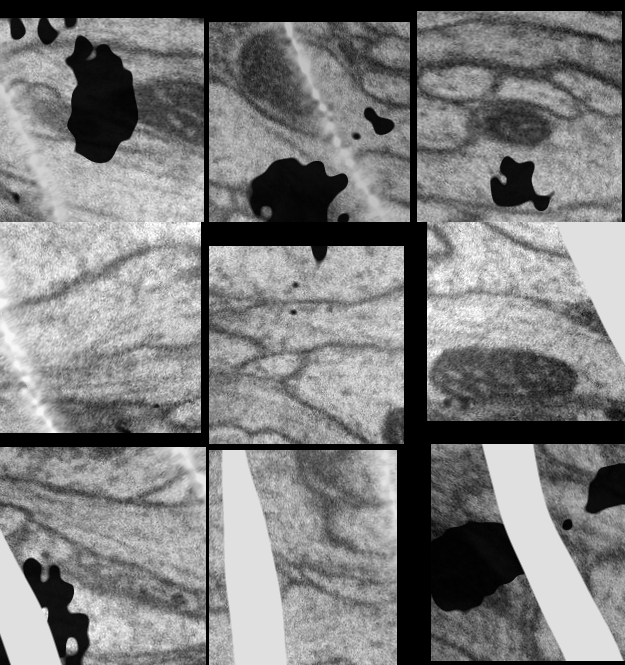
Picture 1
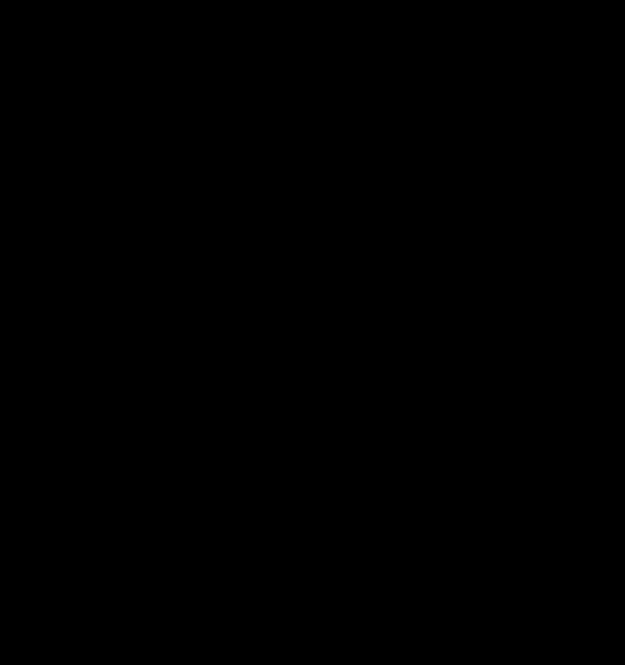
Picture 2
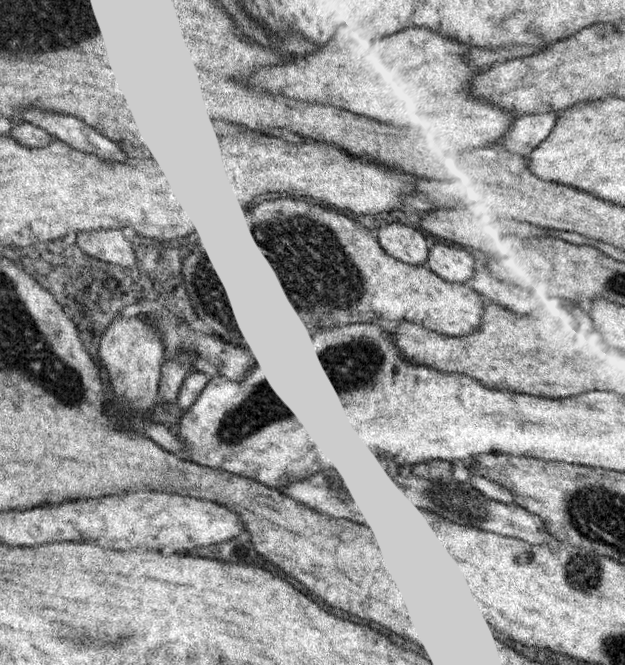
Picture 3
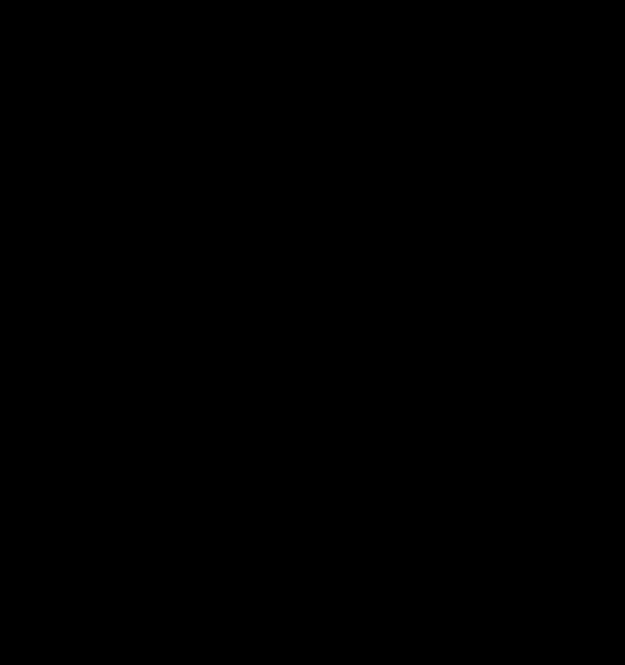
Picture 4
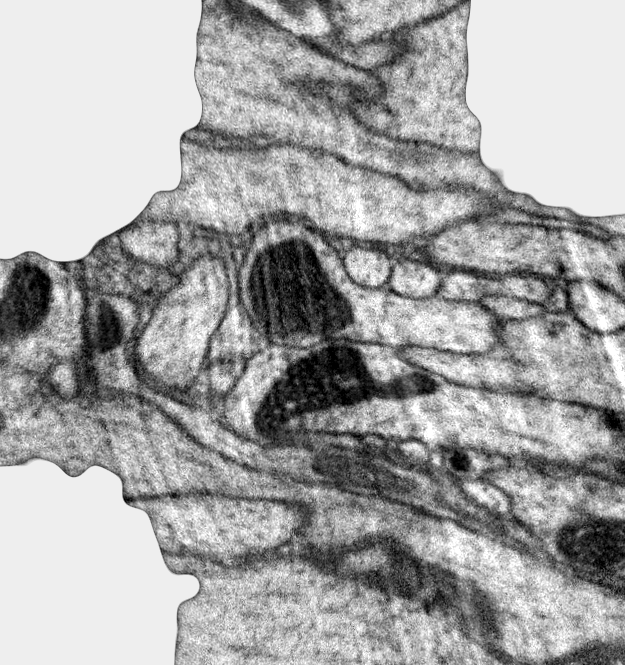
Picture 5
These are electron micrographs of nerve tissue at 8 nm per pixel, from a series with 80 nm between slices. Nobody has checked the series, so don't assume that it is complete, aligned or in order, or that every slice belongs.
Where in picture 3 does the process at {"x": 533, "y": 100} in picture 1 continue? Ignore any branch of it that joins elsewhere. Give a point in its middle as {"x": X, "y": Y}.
{"x": 494, "y": 292}

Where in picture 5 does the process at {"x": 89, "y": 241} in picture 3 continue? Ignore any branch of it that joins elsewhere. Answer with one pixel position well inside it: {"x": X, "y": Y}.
{"x": 153, "y": 244}

